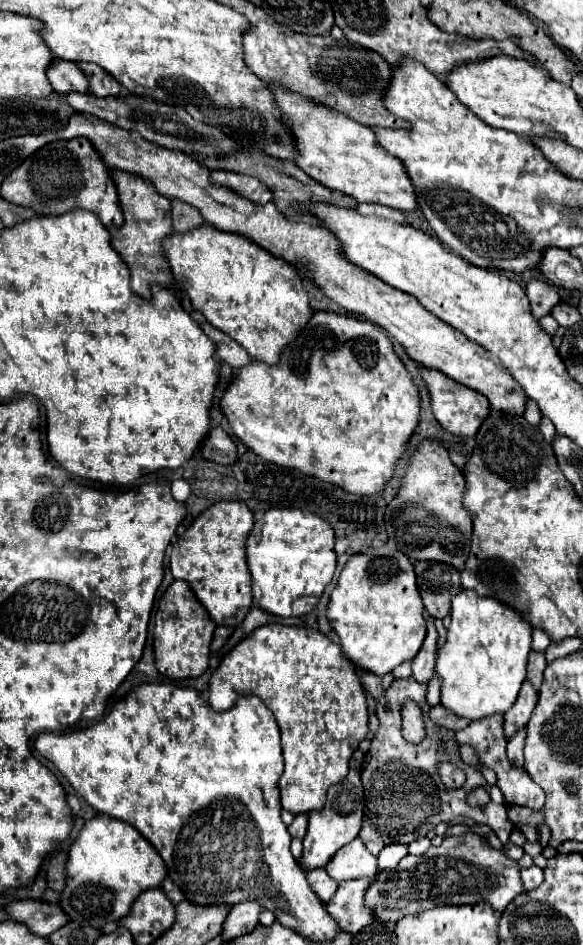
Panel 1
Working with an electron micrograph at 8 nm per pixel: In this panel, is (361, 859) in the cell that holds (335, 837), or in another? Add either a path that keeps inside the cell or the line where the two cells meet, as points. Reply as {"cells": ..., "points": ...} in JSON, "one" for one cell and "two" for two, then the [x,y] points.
{"cells":"two","points":[[325,868],[328,861],[331,861],[332,857],[335,857],[341,848],[344,848],[344,845],[358,837]]}

